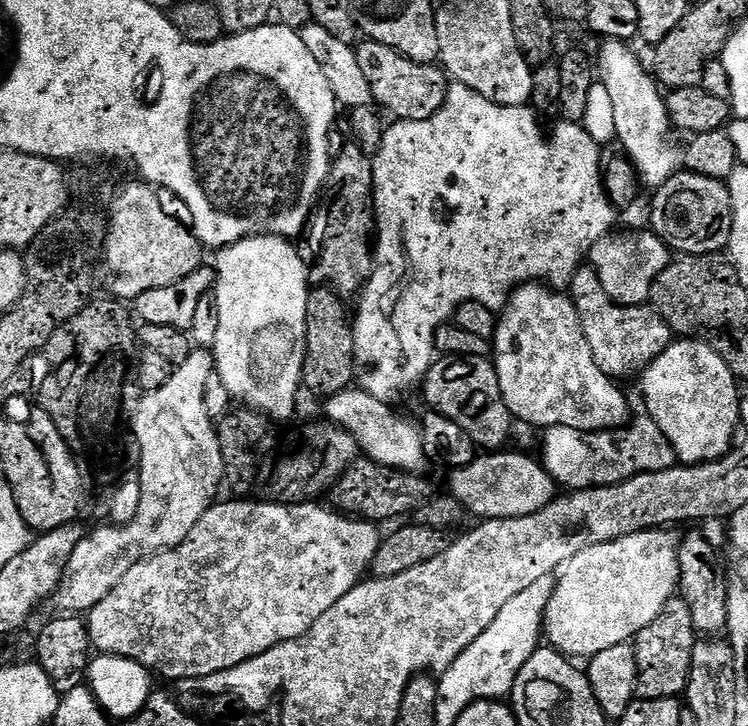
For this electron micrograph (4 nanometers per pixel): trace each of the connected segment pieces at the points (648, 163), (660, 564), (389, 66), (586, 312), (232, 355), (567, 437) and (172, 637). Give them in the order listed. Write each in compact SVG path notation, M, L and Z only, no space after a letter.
M605 39L603 41L604 53L600 56L600 68L598 76L610 93L610 99L614 105L614 130L618 144L624 147L623 155L627 157L637 173L649 184L652 190L661 188L678 171L678 148L668 141L670 133L670 121L668 118L668 105L657 81L640 65L640 60L631 52L629 45L622 40Z
M648 529L642 532L635 532L629 536L623 536L617 540L612 540L608 544L599 544L598 546L590 546L586 550L582 550L578 554L574 554L574 558L564 565L559 573L554 594L551 596L550 602L547 604L547 612L544 615L543 635L546 637L547 643L555 648L563 656L569 658L577 658L576 656L584 656L583 658L591 658L602 654L602 650L610 650L610 646L618 646L619 644L627 644L635 641L636 635L640 633L646 626L650 626L650 622L656 621L662 614L662 610L666 610L666 606L677 595L680 587L680 567L678 566L678 553L680 552L681 537L679 533L673 529Z
M365 39L355 45L355 50L358 66L362 69L366 82L370 82L373 101L385 113L393 112L396 120L425 120L442 110L450 83L443 67L414 62L376 40Z
M582 266L574 274L570 285L570 299L578 310L586 342L594 354L594 362L605 374L613 378L643 373L671 344L674 333L651 306L616 304L602 290L598 274L590 266Z
M248 236L245 240L239 240L236 244L219 249L215 253L216 261L214 261L217 274L214 295L218 302L218 334L214 345L214 372L218 377L218 384L221 388L226 389L233 401L241 400L244 403L241 405L251 406L255 411L263 412L265 416L276 422L290 419L292 411L296 408L296 395L302 392L304 359L306 358L306 302L310 291L309 265L302 252L302 257L300 257L299 250L292 244L295 243L291 239L282 236Z
M647 414L641 416L641 420L633 419L623 428L610 428L606 432L583 432L570 426L545 428L542 432L544 441L540 444L539 459L552 479L564 490L605 488L611 484L620 484L623 480L629 480L643 472L657 472L673 467L677 463L676 451L673 450L666 434L662 434L662 430L652 421L651 416Z
M252 498L228 499L232 500L226 501L225 504L213 503L212 507L206 510L206 514L198 518L194 530L190 530L190 534L178 547L169 548L166 552L151 556L149 560L138 562L134 570L126 570L126 578L122 578L122 582L118 582L118 586L114 586L114 590L110 590L110 594L106 594L106 598L102 598L102 602L98 602L98 606L94 606L92 611L87 613L88 637L92 639L92 647L97 653L132 659L157 677L165 676L168 680L200 680L204 676L230 670L239 664L247 664L248 660L255 656L263 657L264 652L275 644L298 639L302 634L306 634L306 630L310 630L310 626L314 626L314 622L318 622L318 618L322 618L322 614L326 614L326 610L330 610L330 606L334 606L334 602L338 602L338 598L350 594L350 590L354 590L354 586L369 575L372 559L378 554L382 541L382 532L380 534L376 529L379 527L375 523L363 518L349 518L336 510L327 512L326 509L319 508L319 503L316 502L255 504Z

